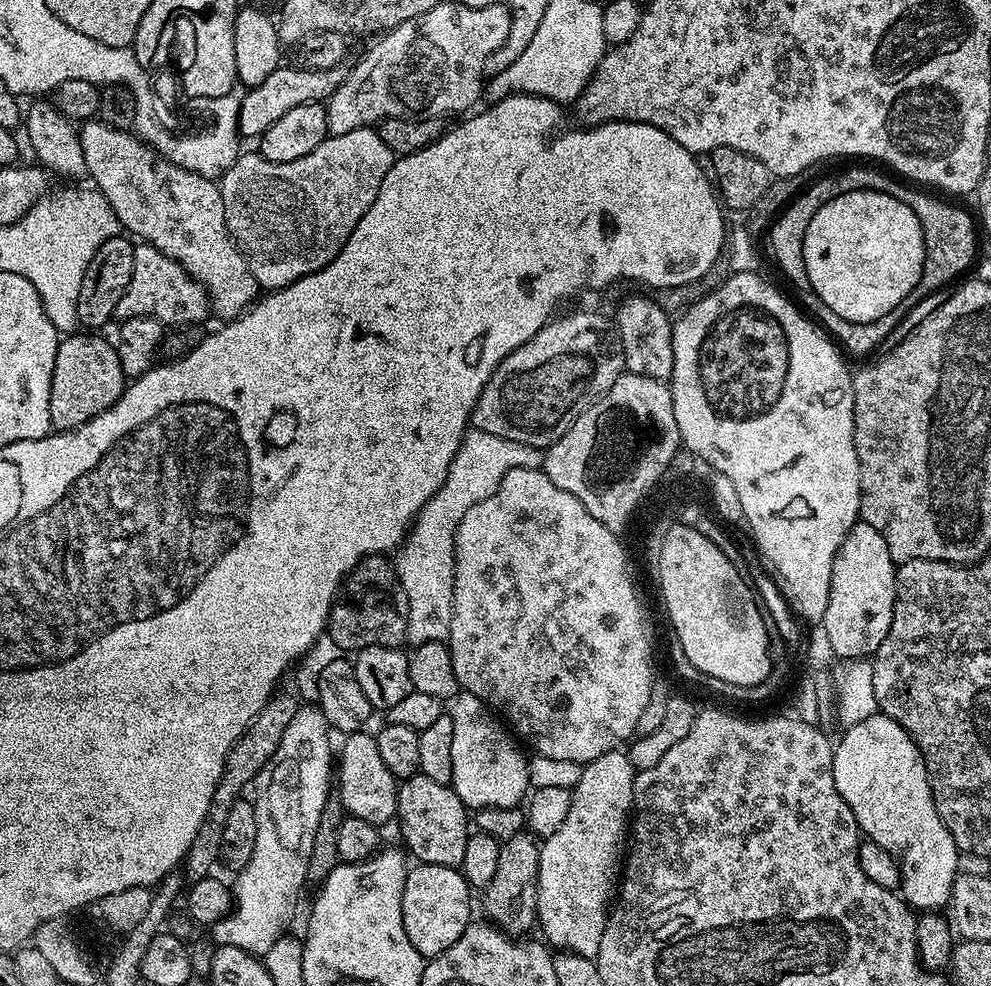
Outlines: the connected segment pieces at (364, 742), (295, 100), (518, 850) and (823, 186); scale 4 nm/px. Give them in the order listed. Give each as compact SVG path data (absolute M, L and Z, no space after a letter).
M371 731L352 732L343 737L344 745L338 748L338 795L349 816L366 818L366 822L384 826L396 815L398 781L386 770L386 762L378 755L378 742Z
M281 66L276 68L274 74L270 74L270 78L258 82L258 86L247 89L241 95L240 113L238 114L241 137L259 138L263 136L266 130L270 130L270 126L274 126L274 122L278 122L278 118L282 118L282 114L294 110L294 106L327 102L334 94L334 90L338 90L345 75L345 69L340 66L335 68L317 68L315 66L309 66L309 68Z
M531 831L514 834L514 838L503 841L498 854L498 866L494 878L482 890L484 912L489 921L509 934L528 934L537 927L538 910L538 858L540 844Z
M858 166L858 168L848 168L845 172L840 172L837 176L828 176L825 180L817 182L813 188L808 188L776 221L772 224L772 233L768 236L768 244L772 247L772 256L776 259L778 267L784 271L784 276L796 288L801 288L805 294L811 293L812 287L806 274L806 258L804 257L804 239L806 230L810 227L810 222L814 219L814 214L826 202L830 202L838 194L843 192L862 192L868 190L868 166Z

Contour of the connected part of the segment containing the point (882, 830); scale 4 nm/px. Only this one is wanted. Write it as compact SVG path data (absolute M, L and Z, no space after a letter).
M883 714L872 715L864 721L845 727L842 733L844 737L840 744L838 740L832 753L832 773L834 786L838 786L838 794L842 794L846 806L850 806L856 816L861 833L867 839L878 842L882 850L890 850L899 864L899 891L909 905L916 910L943 909L943 904L945 907L952 899L952 884L961 867L959 864L962 853L934 806L928 771L918 746L905 728L898 726L894 718Z

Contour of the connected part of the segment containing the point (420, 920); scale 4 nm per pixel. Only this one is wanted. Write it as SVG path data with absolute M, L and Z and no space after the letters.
M417 863L409 867L402 890L402 926L406 926L406 938L410 938L414 950L425 958L431 958L450 950L458 938L473 923L473 889L464 879L463 871L446 866Z

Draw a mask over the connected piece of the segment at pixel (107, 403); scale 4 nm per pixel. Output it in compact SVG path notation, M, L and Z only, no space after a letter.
M68 334L61 339L54 358L54 374L50 390L50 422L53 429L67 430L81 428L90 423L95 416L102 414L122 395L126 387L126 377L118 362L115 343L111 339L103 340L100 334Z

